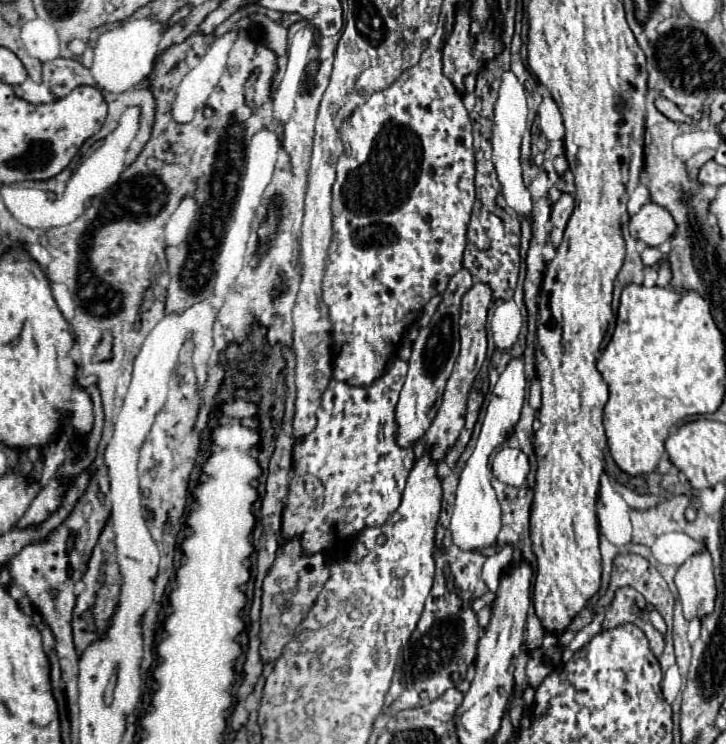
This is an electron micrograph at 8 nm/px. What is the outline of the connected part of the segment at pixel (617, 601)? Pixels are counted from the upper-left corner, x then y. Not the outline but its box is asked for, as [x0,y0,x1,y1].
[603,589,665,657]

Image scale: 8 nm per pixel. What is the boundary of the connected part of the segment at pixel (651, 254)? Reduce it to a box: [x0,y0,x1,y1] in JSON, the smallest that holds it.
[641,247,662,266]

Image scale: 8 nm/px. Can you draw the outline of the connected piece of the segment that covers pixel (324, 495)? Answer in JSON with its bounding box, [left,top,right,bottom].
[281,355,415,559]

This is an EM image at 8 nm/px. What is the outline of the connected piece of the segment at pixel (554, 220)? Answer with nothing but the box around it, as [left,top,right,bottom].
[551,193,573,247]

